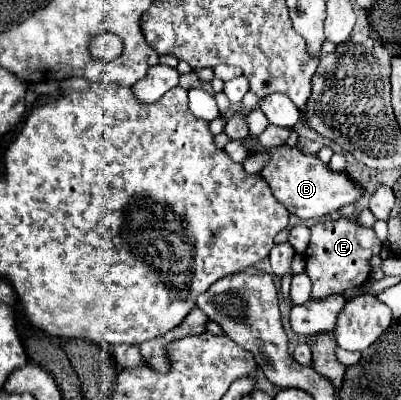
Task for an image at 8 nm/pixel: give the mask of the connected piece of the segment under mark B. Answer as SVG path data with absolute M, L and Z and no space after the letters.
M275 147L275 149L261 149L271 153L271 161L261 171L263 179L271 185L273 195L281 205L289 209L289 213L301 219L321 219L329 213L339 211L343 205L355 203L363 197L363 187L355 183L345 171L333 171L327 163L323 163L315 155L303 155L297 147Z

